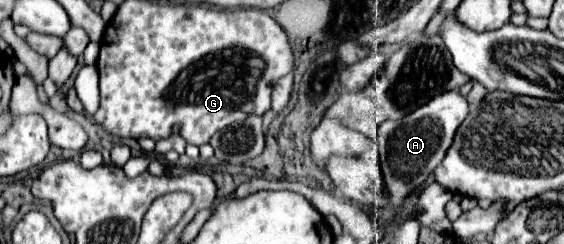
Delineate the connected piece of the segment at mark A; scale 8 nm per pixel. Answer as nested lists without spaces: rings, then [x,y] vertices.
[[[442,92],[440,96],[434,96],[428,104],[420,106],[418,110],[410,112],[408,116],[402,118],[400,126],[398,120],[384,122],[378,134],[378,150],[380,150],[380,166],[384,172],[384,184],[390,192],[390,208],[384,208],[378,212],[380,222],[388,222],[404,196],[408,196],[414,188],[418,188],[428,174],[436,168],[436,164],[442,162],[446,156],[446,150],[452,144],[456,128],[462,124],[462,120],[468,116],[468,102],[466,98],[458,92]]]

